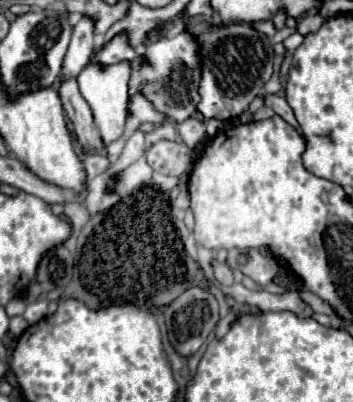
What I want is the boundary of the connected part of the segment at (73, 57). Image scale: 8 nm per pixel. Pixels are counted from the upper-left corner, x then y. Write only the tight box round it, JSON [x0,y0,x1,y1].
[61,18,93,82]

